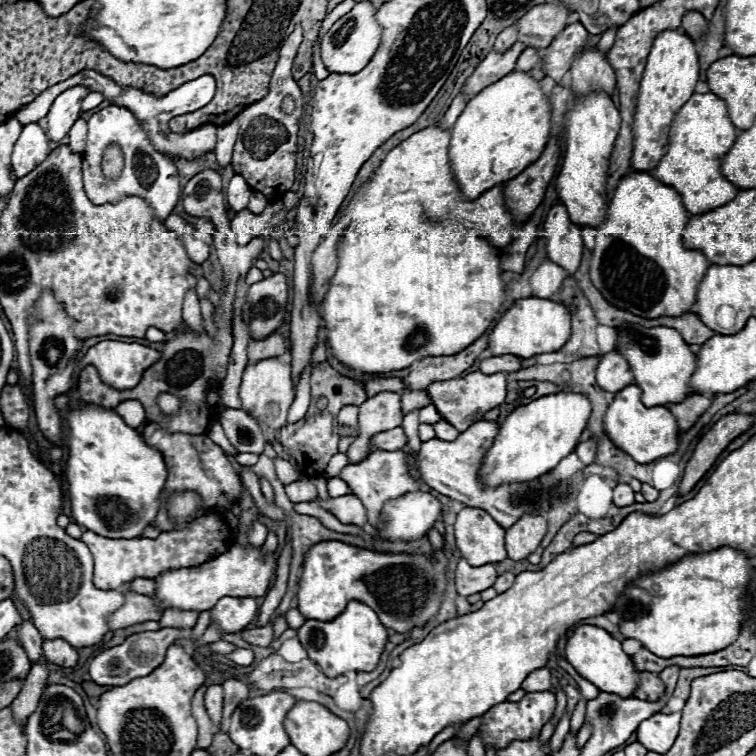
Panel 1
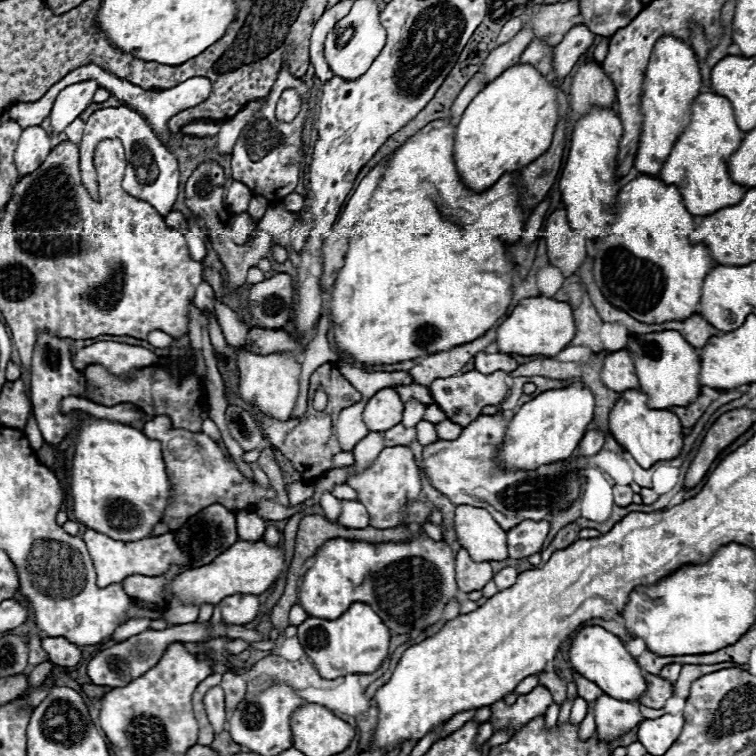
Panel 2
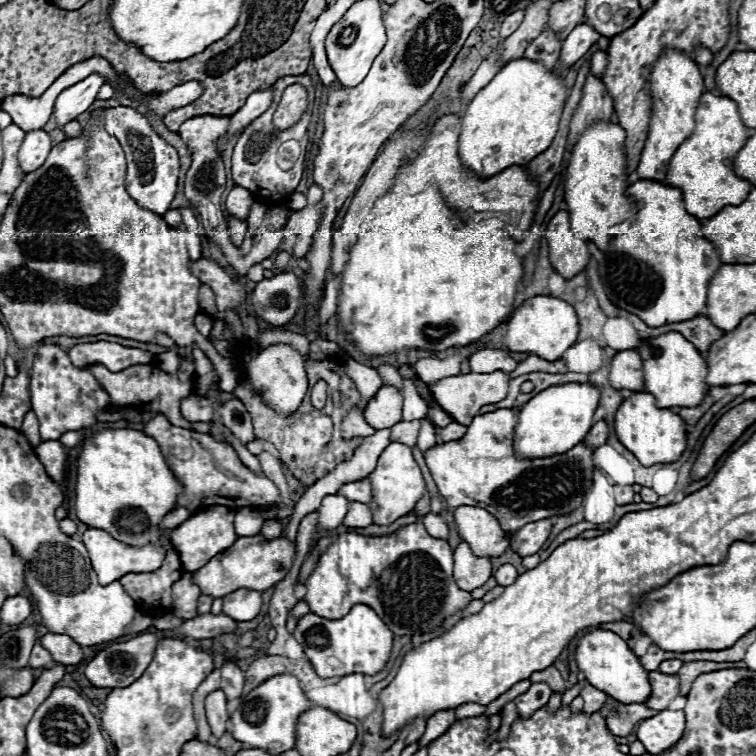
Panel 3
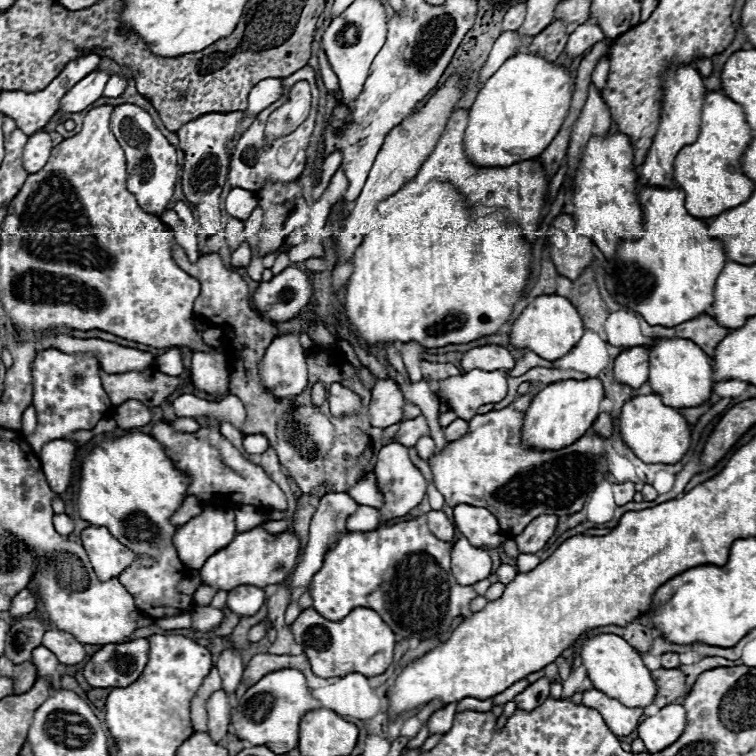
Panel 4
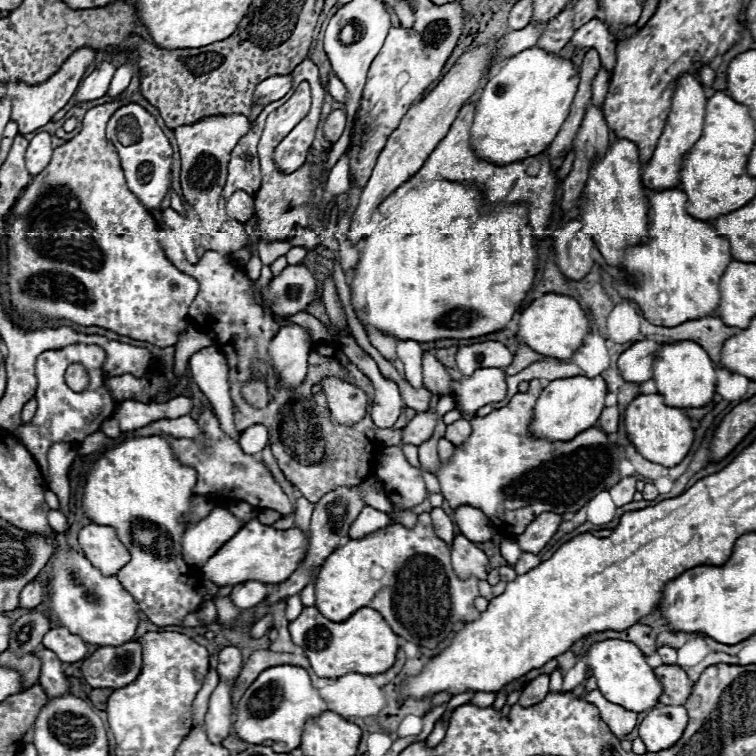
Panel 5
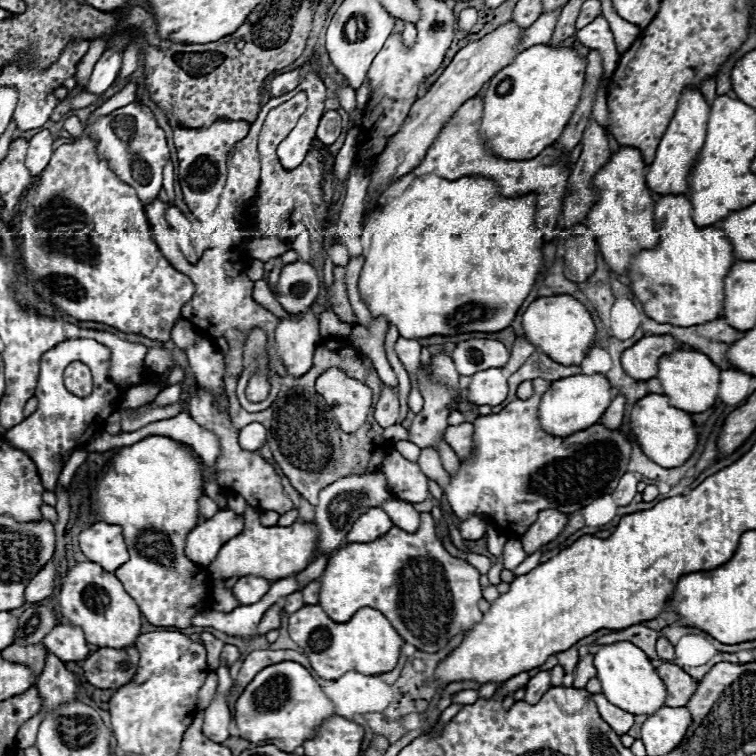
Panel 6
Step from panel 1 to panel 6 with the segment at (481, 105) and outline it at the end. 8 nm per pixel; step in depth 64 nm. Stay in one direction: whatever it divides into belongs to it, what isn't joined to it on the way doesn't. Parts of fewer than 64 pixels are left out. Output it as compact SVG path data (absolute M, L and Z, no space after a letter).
M538 44L522 50L512 64L490 80L484 96L480 134L486 138L490 152L506 160L530 160L554 144L580 102L584 74L586 58L574 48Z

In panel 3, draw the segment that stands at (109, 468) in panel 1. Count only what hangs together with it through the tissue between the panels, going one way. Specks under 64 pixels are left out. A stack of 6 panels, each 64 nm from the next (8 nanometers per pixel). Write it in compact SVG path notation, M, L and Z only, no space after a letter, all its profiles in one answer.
M100 428L82 442L76 480L76 514L90 528L106 530L112 538L130 544L164 544L170 530L160 530L162 518L174 510L182 484L168 468L158 442L144 432Z

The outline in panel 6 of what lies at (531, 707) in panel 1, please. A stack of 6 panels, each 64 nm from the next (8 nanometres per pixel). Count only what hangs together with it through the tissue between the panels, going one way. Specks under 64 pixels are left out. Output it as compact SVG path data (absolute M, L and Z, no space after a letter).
M548 670L538 672L536 676L532 676L532 678L528 680L524 700L530 702L530 704L534 704L534 702L538 702L538 700L542 698L542 694L544 694L548 688L550 688L550 672L548 672Z

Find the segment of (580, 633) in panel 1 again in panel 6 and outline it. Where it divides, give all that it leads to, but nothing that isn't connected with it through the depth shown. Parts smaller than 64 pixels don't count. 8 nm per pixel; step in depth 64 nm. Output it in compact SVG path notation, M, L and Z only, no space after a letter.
M616 642L606 644L594 654L594 666L598 670L598 680L602 682L604 696L618 708L640 716L640 714L656 714L666 700L666 686L662 678L656 674L650 658L632 642Z

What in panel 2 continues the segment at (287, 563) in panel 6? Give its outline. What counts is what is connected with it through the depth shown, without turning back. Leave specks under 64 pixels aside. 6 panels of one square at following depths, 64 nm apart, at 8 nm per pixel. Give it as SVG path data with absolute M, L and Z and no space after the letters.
M238 540L228 550L218 554L210 564L194 568L194 570L182 570L172 580L172 596L176 596L182 602L194 602L194 604L218 604L222 598L232 594L262 594L266 592L278 576L284 572L284 550L282 546L266 546L264 540L248 542Z

